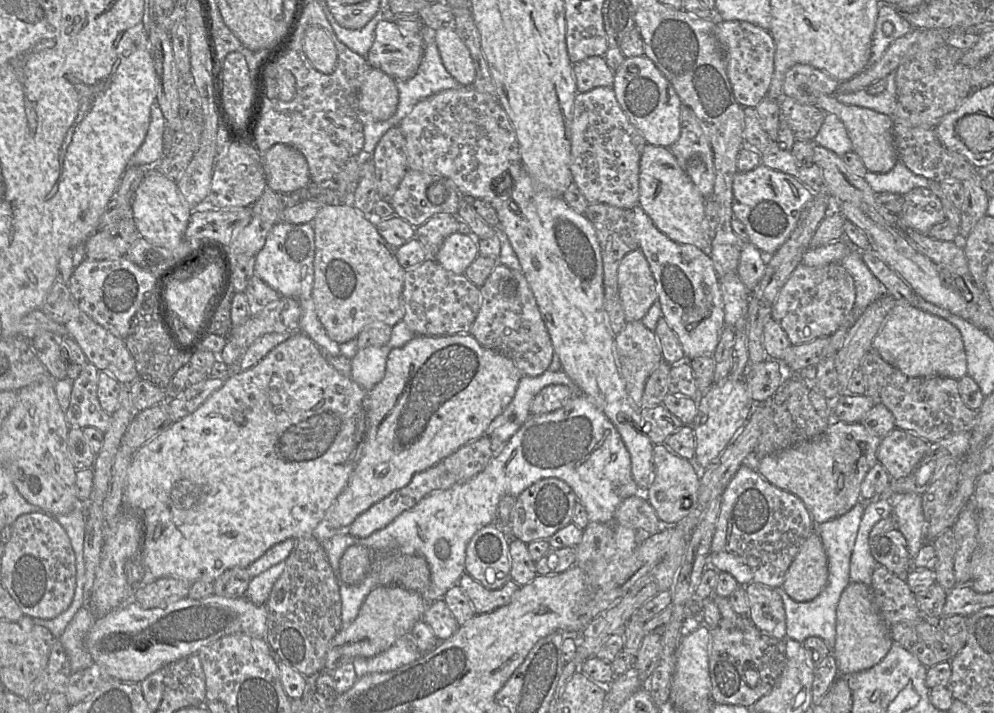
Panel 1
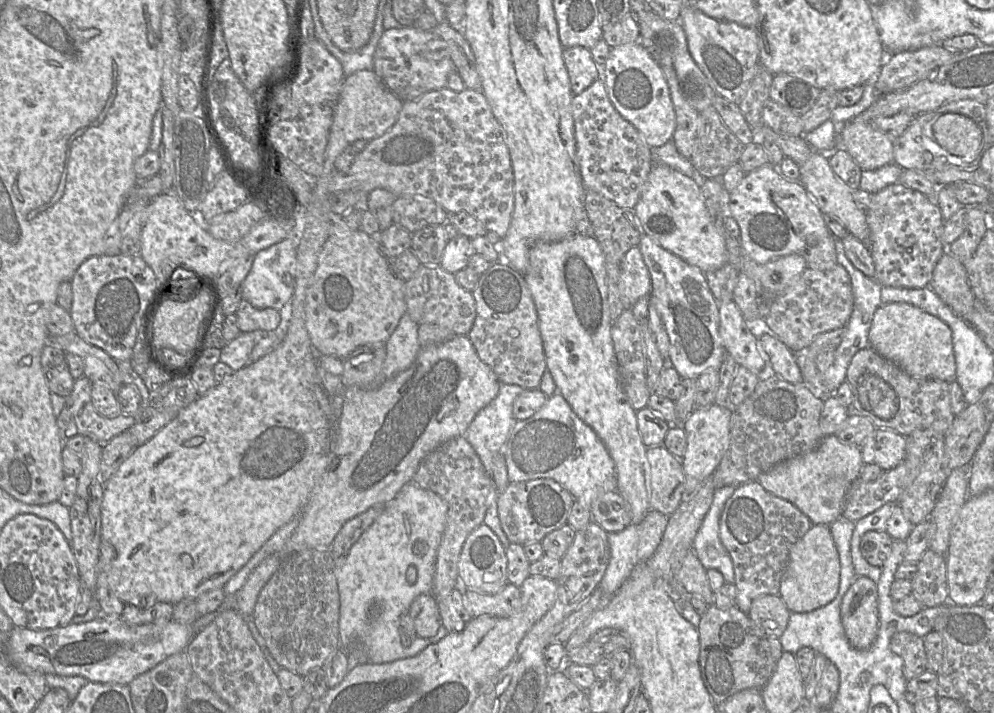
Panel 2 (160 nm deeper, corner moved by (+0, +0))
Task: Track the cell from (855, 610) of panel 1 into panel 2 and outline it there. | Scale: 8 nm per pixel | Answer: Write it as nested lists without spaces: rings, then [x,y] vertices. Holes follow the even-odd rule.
[[[858,576],[841,603],[841,622],[849,643],[866,650],[874,643],[879,629],[877,584],[866,576]]]

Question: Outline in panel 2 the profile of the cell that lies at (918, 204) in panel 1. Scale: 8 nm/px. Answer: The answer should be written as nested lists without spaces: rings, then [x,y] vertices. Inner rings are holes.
[[[897,182],[873,193],[864,210],[870,230],[868,246],[875,266],[873,279],[882,286],[928,286],[935,266],[945,252],[942,242],[944,220],[935,201]]]

